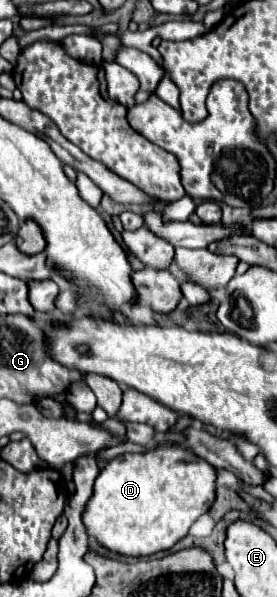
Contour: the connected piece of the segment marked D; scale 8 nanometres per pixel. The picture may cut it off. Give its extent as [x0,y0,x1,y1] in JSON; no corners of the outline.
[83,444,215,558]

